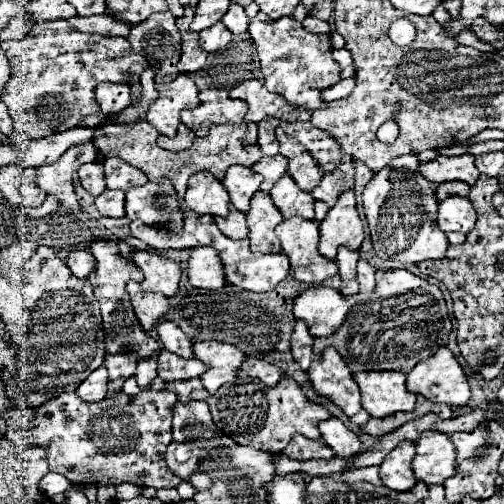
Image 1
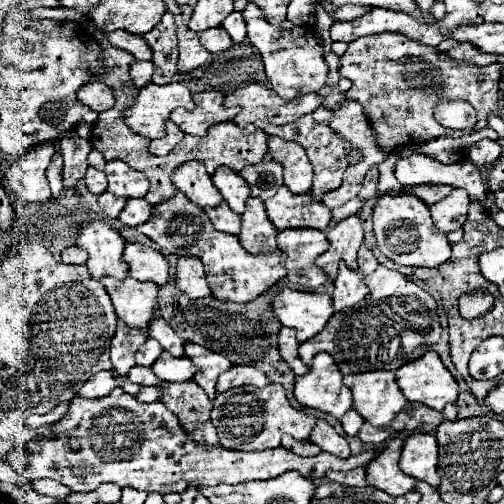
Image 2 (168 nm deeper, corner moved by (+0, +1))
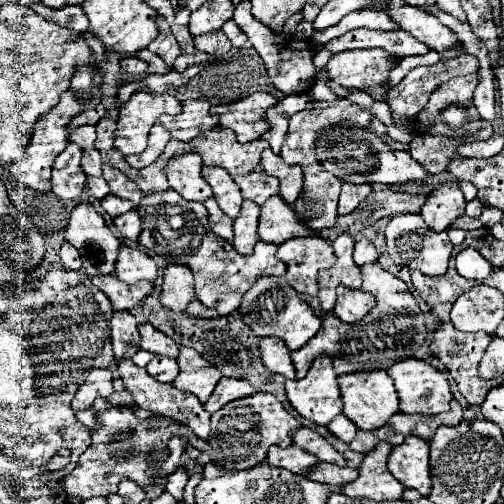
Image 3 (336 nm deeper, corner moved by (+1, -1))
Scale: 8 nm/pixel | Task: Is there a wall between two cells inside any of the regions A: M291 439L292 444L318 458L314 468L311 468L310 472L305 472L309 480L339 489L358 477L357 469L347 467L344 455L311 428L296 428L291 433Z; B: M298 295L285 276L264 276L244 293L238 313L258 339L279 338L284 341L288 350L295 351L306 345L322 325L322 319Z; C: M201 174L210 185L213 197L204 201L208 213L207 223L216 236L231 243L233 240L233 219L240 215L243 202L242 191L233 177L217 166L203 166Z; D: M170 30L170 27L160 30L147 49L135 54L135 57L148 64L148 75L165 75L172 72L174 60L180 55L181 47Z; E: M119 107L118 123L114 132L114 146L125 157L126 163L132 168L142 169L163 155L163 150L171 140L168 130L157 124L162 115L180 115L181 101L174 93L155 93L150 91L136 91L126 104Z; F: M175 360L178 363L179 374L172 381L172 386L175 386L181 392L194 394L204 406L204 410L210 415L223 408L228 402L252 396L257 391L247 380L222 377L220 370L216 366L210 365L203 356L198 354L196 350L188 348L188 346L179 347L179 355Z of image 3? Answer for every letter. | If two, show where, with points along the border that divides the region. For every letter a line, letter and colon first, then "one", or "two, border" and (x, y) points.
A: two, border (318, 461), (321, 460), (340, 467), (346, 467)
B: one
C: two, border (214, 197), (217, 205), (232, 219)
D: two, border (147, 49), (160, 57), (172, 66)
E: two, border (156, 124), (148, 131), (146, 146), (138, 153), (124, 156)
F: two, border (223, 377), (217, 382), (203, 405)

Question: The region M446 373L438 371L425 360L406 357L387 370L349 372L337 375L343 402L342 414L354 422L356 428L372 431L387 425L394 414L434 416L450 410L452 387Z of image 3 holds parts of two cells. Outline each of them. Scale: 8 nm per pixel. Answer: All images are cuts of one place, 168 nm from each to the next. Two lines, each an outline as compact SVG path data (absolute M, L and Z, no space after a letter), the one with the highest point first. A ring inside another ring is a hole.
M406 357L393 364L388 369L388 375L394 381L394 387L399 398L399 412L402 414L421 414L424 416L434 416L446 414L450 410L452 398L452 387L446 373L438 371L425 360Z
M387 370L349 372L337 375L337 383L343 402L342 414L354 422L356 428L372 431L387 425L388 420L399 412L399 398L394 381Z

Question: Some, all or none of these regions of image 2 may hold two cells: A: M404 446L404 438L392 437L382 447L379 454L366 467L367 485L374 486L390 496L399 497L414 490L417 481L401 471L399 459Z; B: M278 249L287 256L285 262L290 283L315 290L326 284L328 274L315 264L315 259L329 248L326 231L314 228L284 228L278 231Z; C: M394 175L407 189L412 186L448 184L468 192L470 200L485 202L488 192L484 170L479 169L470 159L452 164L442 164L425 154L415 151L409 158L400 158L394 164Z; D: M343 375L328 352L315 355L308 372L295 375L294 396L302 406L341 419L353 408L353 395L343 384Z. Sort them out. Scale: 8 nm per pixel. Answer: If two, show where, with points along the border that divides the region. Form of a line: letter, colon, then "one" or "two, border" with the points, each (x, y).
A: one
B: one
C: one
D: one

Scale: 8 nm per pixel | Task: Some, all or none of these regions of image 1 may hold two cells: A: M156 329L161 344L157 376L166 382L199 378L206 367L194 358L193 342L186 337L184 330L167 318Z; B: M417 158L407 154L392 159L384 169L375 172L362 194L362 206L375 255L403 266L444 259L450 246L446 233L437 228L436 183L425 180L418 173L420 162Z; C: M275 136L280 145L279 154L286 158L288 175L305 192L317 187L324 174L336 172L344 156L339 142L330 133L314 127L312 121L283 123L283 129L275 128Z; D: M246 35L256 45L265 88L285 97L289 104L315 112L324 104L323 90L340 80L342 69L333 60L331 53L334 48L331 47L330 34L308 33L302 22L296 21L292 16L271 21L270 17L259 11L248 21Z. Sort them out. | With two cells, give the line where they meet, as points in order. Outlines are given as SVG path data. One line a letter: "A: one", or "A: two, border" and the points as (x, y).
A: two, border (161, 349), (164, 348), (179, 356), (193, 358)
B: one
C: two, border (282, 129), (293, 136), (304, 147), (313, 159), (313, 162), (324, 173)
D: one

